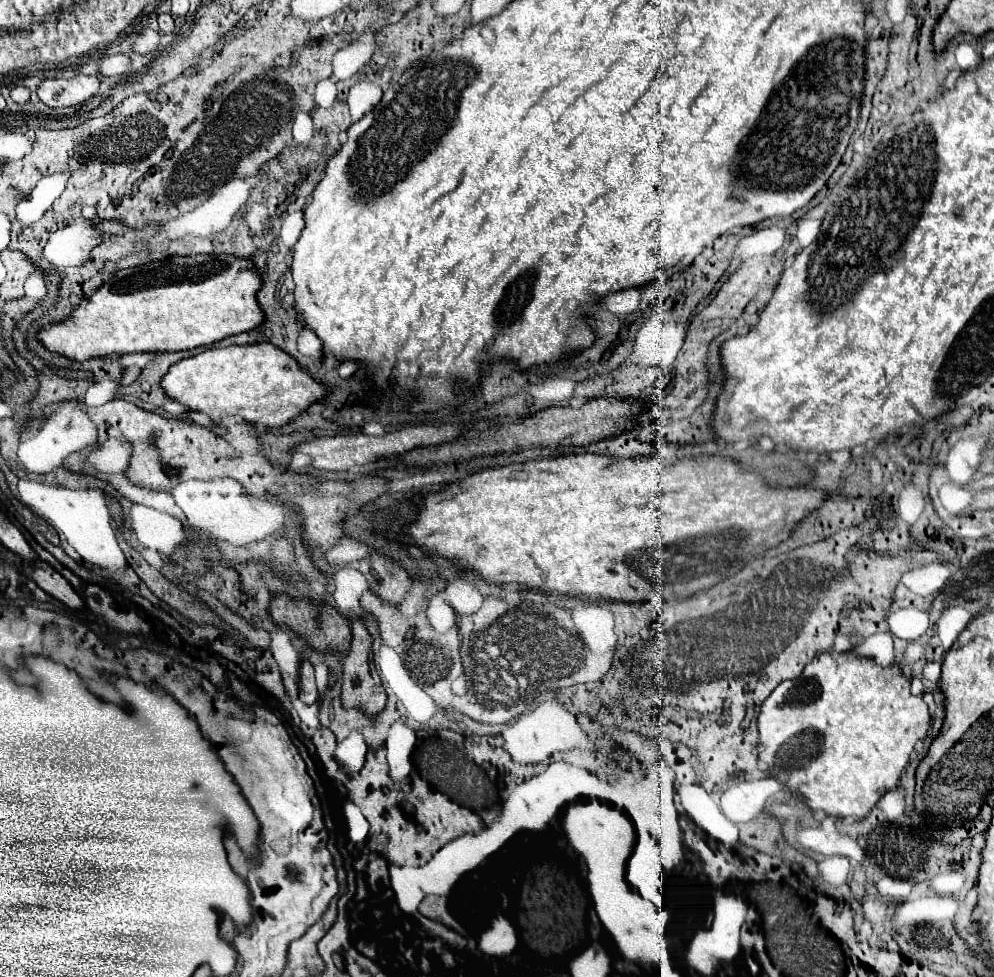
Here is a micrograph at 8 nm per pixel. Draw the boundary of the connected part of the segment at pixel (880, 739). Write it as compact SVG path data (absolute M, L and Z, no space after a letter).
M822 653L818 655L812 663L806 665L806 669L802 671L802 675L794 681L784 681L780 683L772 695L762 703L762 709L760 709L760 715L758 715L758 731L760 731L760 743L764 747L764 751L758 755L758 761L762 761L766 765L766 773L778 781L784 783L784 789L788 793L794 793L794 795L802 795L806 805L818 813L818 811L824 811L828 817L840 817L840 819L864 819L872 807L878 803L878 799L892 791L898 783L898 775L900 771L906 767L912 751L914 751L914 745L918 739L926 737L926 731L928 731L928 723L930 723L930 711L924 703L922 697L914 697L910 693L910 681L902 677L902 671L900 667L896 665L888 665L888 667L880 667L876 665L872 659L862 659L854 653Z

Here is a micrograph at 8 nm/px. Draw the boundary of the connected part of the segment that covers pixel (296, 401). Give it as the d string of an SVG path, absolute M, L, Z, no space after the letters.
M270 343L208 349L182 359L162 377L160 389L168 399L184 405L188 411L208 415L212 425L222 425L224 417L236 415L246 423L264 427L286 425L326 395L326 389L300 369L288 353Z

